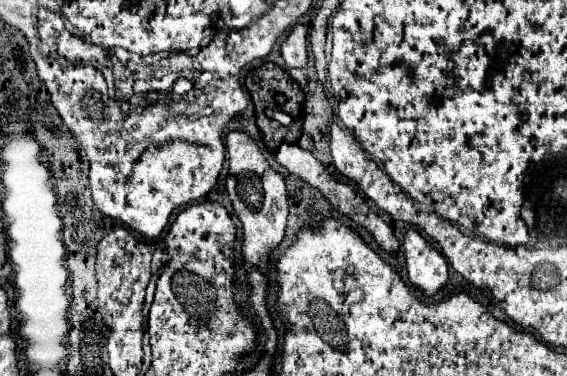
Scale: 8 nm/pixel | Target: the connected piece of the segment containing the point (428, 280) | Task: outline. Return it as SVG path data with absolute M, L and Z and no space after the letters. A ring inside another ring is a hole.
M409 227L401 245L407 261L409 281L425 295L435 295L447 285L447 261L445 257L415 229Z

